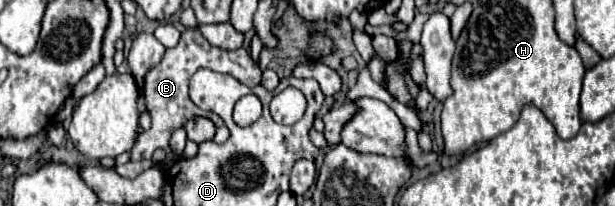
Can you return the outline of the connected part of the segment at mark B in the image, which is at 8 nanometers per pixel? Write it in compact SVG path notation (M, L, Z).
M187 28L183 34L181 34L181 40L175 48L167 48L165 50L165 56L163 60L147 72L145 76L145 102L147 102L147 112L151 114L151 130L147 134L141 134L137 144L133 146L131 150L131 160L143 160L143 158L151 158L151 154L157 150L157 148L163 148L167 150L169 148L169 138L171 134L181 128L189 118L195 118L195 116L203 116L203 118L209 118L217 128L223 126L223 120L213 114L213 112L205 112L201 110L199 106L195 106L189 98L189 80L191 76L201 68L209 68L209 70L215 70L215 72L221 72L221 74L229 74L233 78L237 78L241 84L253 88L261 82L261 70L259 66L251 60L251 56L247 54L245 48L237 48L237 50L223 50L223 48L217 48L213 44L209 44L203 34L197 30L197 28Z

